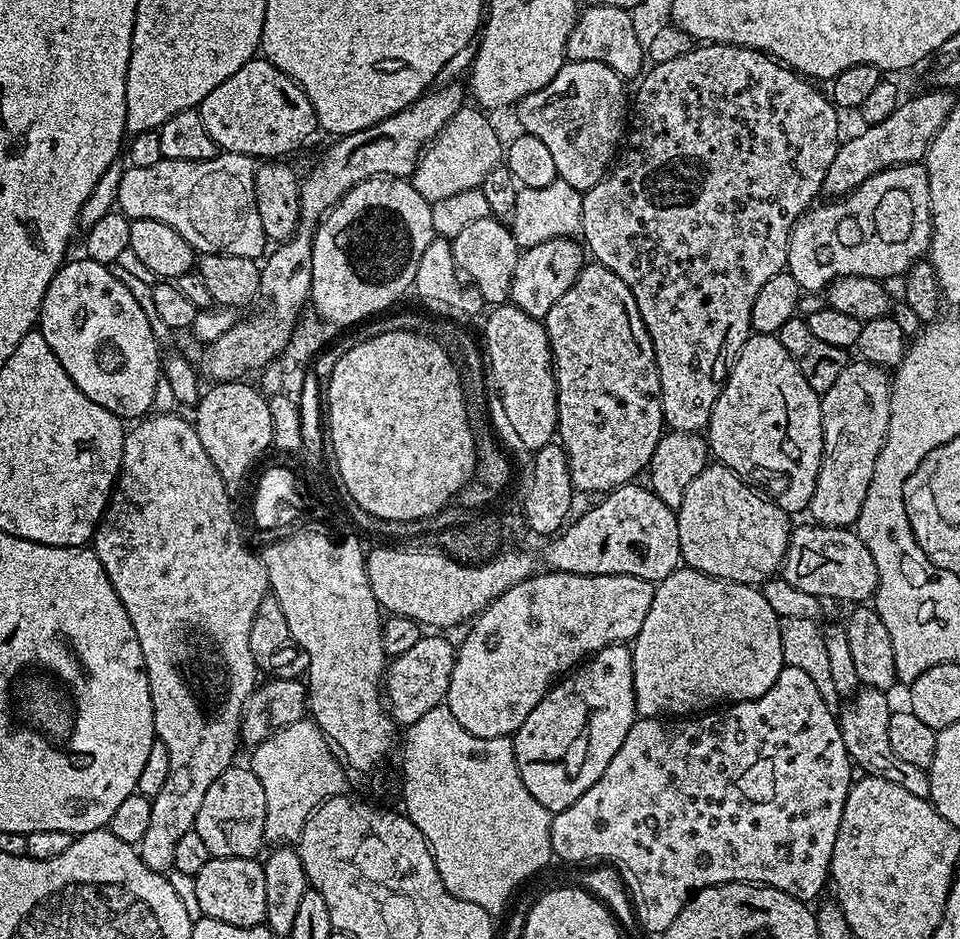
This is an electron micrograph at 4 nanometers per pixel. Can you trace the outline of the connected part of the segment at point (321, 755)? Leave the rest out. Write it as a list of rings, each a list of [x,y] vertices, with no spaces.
[[[311,718],[299,720],[277,729],[253,749],[250,767],[266,795],[265,839],[272,844],[292,844],[299,841],[305,822],[330,797],[346,791],[347,771],[332,754],[333,745]]]

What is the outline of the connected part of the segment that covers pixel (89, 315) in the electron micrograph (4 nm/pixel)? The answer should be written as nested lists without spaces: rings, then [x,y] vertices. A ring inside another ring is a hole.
[[[87,258],[71,260],[61,264],[46,290],[38,330],[46,338],[50,350],[54,350],[58,362],[62,362],[62,370],[70,374],[78,390],[82,390],[90,402],[98,402],[98,406],[128,422],[147,417],[154,402],[156,384],[162,379],[162,351],[156,345],[159,344],[158,337],[152,332],[149,313],[145,305],[143,308],[136,301],[135,294],[112,273],[109,265]]]

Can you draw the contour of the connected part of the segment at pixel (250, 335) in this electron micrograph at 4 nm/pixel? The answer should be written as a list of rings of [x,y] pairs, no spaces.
[[[463,83],[445,84],[435,90],[429,90],[409,106],[400,112],[394,113],[390,118],[378,122],[369,128],[358,130],[349,136],[339,137],[320,156],[320,161],[313,166],[308,177],[303,177],[300,186],[300,225],[296,227],[296,233],[291,238],[277,243],[276,248],[267,253],[266,259],[260,268],[260,296],[268,303],[265,312],[257,314],[253,320],[239,319],[237,324],[222,338],[214,338],[214,342],[203,349],[204,357],[198,360],[198,368],[205,377],[209,376],[212,382],[227,382],[230,380],[243,381],[251,372],[259,373],[267,369],[275,356],[282,357],[288,351],[291,335],[300,324],[304,307],[307,309],[312,294],[312,271],[314,270],[314,258],[312,257],[312,237],[316,235],[316,225],[324,219],[328,209],[333,208],[342,197],[354,186],[358,186],[363,180],[372,180],[376,176],[394,176],[397,178],[411,177],[416,163],[420,160],[424,149],[440,135],[440,131],[447,126],[450,118],[458,114],[460,108],[466,104],[466,88]]]

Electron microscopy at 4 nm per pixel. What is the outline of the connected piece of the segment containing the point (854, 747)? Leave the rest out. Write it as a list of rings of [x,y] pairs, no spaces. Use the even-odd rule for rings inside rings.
[[[861,687],[854,699],[845,703],[848,705],[845,706],[844,713],[839,713],[838,716],[842,742],[846,746],[853,765],[861,773],[886,778],[897,786],[910,790],[910,794],[927,800],[930,794],[927,771],[918,766],[913,766],[911,762],[905,762],[903,758],[898,758],[898,754],[894,754],[894,749],[890,746],[888,727],[890,726],[893,709],[888,708],[888,700],[884,696],[887,695],[879,688]]]

